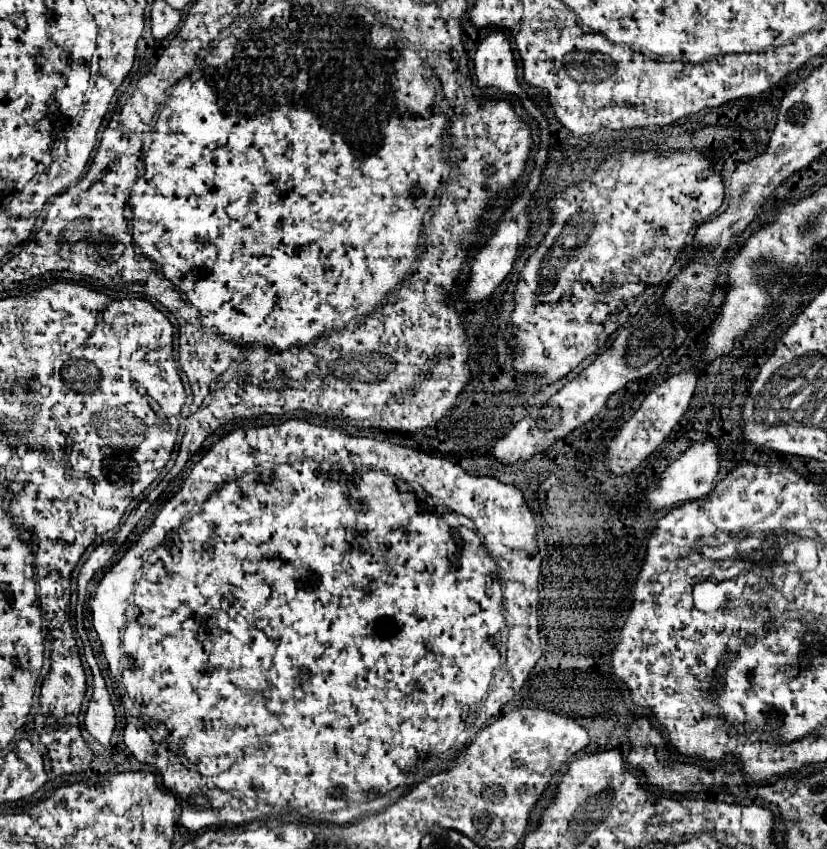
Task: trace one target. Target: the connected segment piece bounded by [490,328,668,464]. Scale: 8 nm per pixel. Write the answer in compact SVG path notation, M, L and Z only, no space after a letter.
M630 328L620 330L618 338L612 342L612 346L604 354L600 354L588 368L584 368L574 380L570 380L542 408L536 408L530 414L526 414L502 440L496 442L496 446L490 450L490 456L496 458L500 464L516 464L518 460L526 462L534 454L546 452L554 442L566 438L572 430L576 430L578 426L590 422L606 406L608 398L614 392L618 392L620 388L624 388L628 382L638 380L638 378L644 378L650 372L654 372L660 366L660 362L662 362L662 354L668 349L664 349L652 362L648 362L646 366L642 366L642 368L630 368L624 362L624 348L626 348L628 334L630 334Z

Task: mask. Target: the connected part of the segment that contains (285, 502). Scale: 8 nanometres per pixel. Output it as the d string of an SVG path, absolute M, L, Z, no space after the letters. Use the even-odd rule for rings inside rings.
M286 420L278 426L234 430L208 450L152 526L128 548L122 560L104 574L94 598L78 598L76 632L82 640L88 666L100 670L100 678L108 680L108 662L116 662L116 682L120 682L118 676L123 676L131 698L130 704L126 704L124 744L134 758L156 766L164 786L182 798L180 822L188 830L198 832L222 824L238 826L264 814L284 812L298 812L322 820L328 818L322 814L338 812L340 816L334 816L332 822L348 824L356 816L364 816L362 812L370 814L394 804L410 786L446 770L450 766L444 762L448 760L446 752L456 746L456 738L486 726L522 688L540 658L538 579L541 563L534 518L518 488L502 484L496 478L470 476L444 456L424 454L418 449L374 438L352 438L338 430L312 426L302 420ZM464 518L470 518L476 530L468 530ZM156 682L158 704L143 704L142 686L156 686Z

